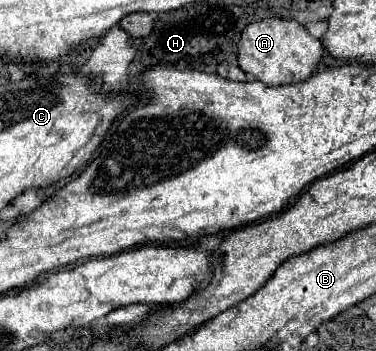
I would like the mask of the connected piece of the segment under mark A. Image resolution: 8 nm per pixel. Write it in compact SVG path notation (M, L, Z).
M263 19L251 23L241 33L239 67L265 85L291 85L309 79L323 57L323 45L303 25L287 19Z

